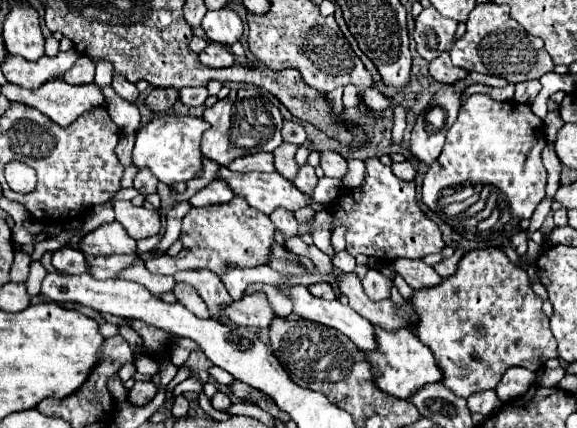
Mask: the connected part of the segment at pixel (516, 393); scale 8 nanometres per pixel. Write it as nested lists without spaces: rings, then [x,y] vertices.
[[[513,367],[513,369],[507,369],[503,379],[499,381],[497,385],[497,395],[503,403],[509,403],[509,401],[515,401],[517,397],[521,397],[523,393],[527,393],[529,385],[535,383],[535,373],[525,369],[525,367]]]

